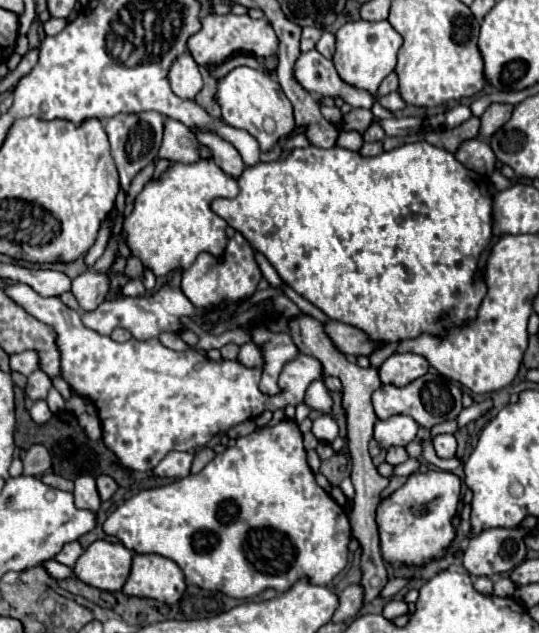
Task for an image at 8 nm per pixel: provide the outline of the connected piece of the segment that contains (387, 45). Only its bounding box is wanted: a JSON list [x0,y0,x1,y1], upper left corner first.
[333,21,403,101]

